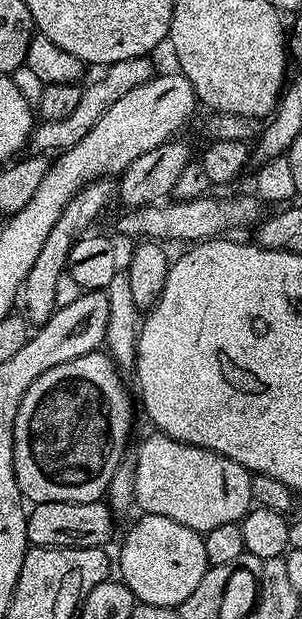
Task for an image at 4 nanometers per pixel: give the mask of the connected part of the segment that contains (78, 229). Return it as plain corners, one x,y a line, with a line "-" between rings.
105,178
90,182
85,188
80,188
78,194
74,194
74,198
70,198
66,210
62,210
62,218
58,218
58,222
54,222
54,230
50,230
34,266
30,266
30,274
26,274
24,279
22,289
24,309
22,312
29,325
42,325
55,314
57,307
54,297
56,296
58,278
66,275
70,250
91,229
88,227
91,226
92,220
98,219
103,214
104,207
107,206
111,198
112,200
114,198
114,184
111,179

